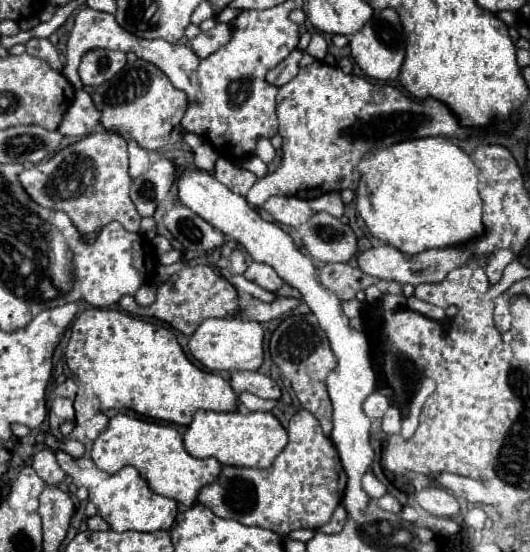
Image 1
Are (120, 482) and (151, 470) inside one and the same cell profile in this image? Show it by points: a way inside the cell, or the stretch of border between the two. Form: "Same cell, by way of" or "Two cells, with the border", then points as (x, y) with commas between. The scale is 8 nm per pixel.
Two cells, with the border (115, 473), (118, 473), (126, 466), (132, 465), (141, 472), (141, 475), (149, 482), (150, 488), (153, 488), (153, 491), (180, 502), (181, 506)

